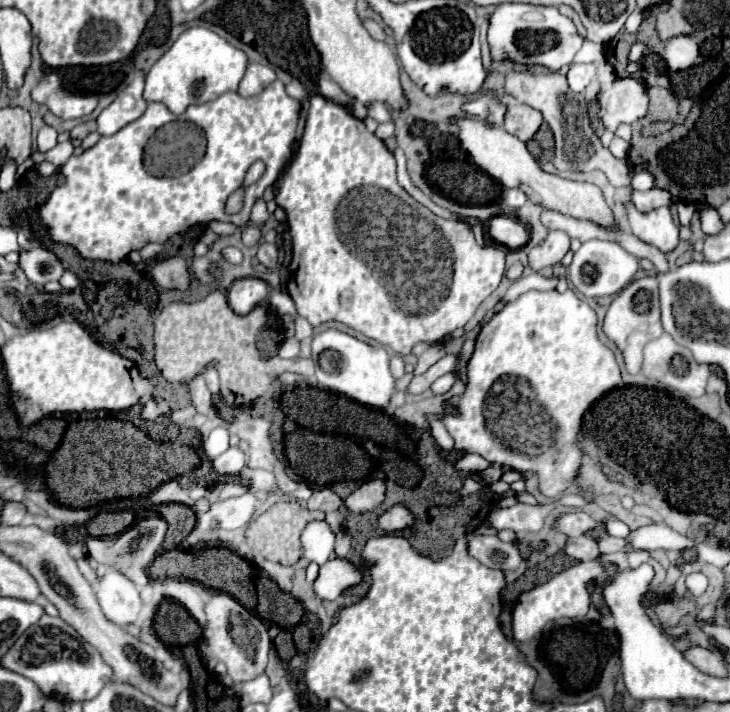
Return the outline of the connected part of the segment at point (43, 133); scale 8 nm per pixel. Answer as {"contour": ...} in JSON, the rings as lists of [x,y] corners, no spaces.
{"contour":[[[44,124],[44,126],[38,130],[38,138],[36,138],[38,150],[40,150],[40,152],[46,152],[46,150],[54,148],[54,146],[56,146],[56,136],[58,136],[56,130],[54,130],[52,126]]]}

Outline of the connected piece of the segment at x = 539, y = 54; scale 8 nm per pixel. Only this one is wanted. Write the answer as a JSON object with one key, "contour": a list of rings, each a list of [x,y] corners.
{"contour":[[[502,4],[494,10],[490,18],[488,42],[496,60],[508,56],[512,62],[522,62],[528,66],[542,64],[548,70],[560,70],[572,64],[584,38],[576,32],[574,22],[568,16],[560,14],[556,6]]]}

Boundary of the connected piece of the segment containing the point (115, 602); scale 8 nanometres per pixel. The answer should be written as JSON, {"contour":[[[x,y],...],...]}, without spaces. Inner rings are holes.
{"contour":[[[114,568],[108,570],[100,578],[96,596],[98,596],[104,616],[110,622],[114,622],[118,626],[136,622],[140,608],[142,608],[142,600],[140,600],[140,594],[138,594],[134,582],[128,580],[122,572],[118,572]]]}

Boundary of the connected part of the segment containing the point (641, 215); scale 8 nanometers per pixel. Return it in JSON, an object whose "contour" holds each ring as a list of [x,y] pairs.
{"contour":[[[632,202],[626,204],[626,218],[628,224],[642,242],[656,246],[662,252],[670,252],[678,244],[678,228],[672,222],[670,208],[662,206],[650,212],[640,212]]]}

